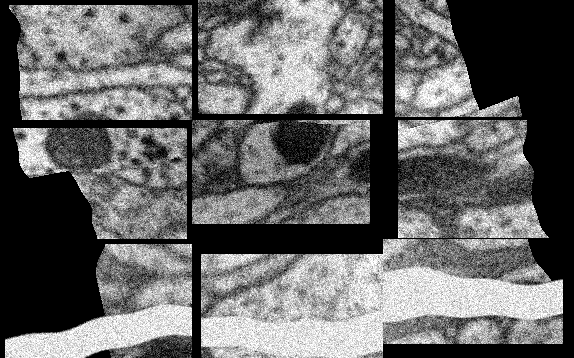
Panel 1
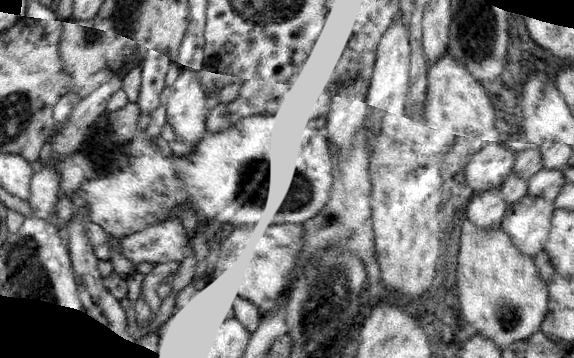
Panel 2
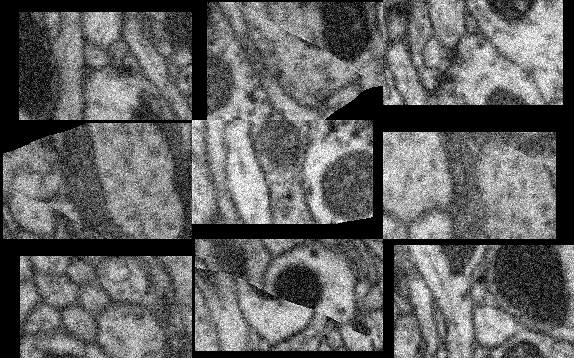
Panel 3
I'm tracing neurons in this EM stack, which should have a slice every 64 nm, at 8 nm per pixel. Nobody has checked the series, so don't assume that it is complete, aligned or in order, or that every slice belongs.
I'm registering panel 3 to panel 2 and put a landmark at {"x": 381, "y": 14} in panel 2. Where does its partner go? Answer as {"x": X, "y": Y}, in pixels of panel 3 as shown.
{"x": 276, "y": 215}

